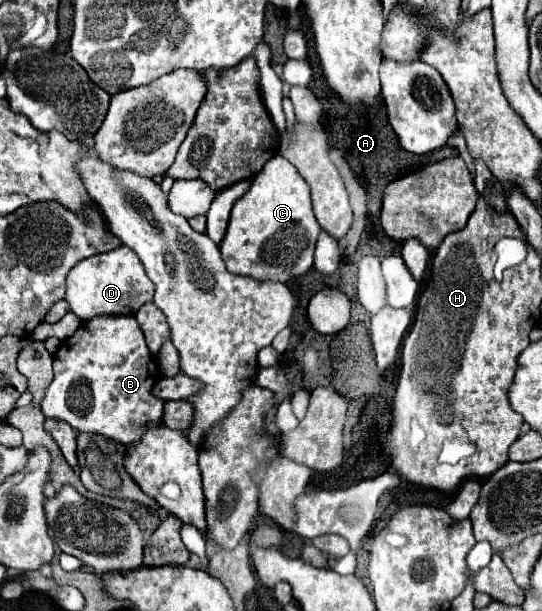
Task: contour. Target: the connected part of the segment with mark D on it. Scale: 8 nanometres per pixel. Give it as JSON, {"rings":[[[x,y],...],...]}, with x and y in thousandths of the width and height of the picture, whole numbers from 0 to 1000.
{"rings":[[[232,403],[151,426],[125,445],[122,458],[122,494],[129,511],[137,511],[151,527],[170,524],[173,517],[251,514],[258,501],[280,491],[280,484],[284,465],[269,452],[255,419]]]}

